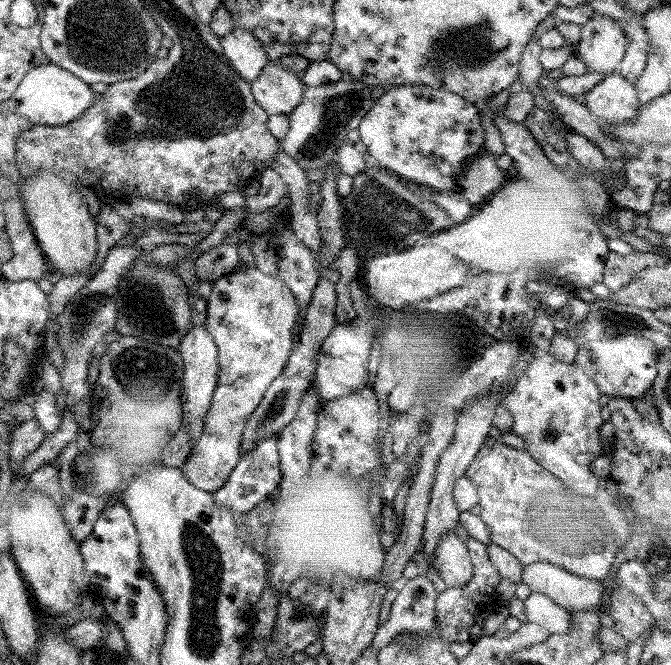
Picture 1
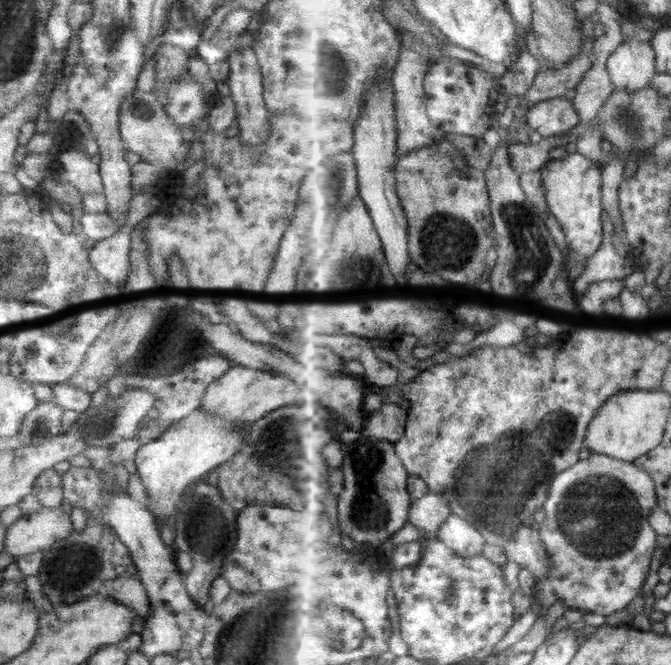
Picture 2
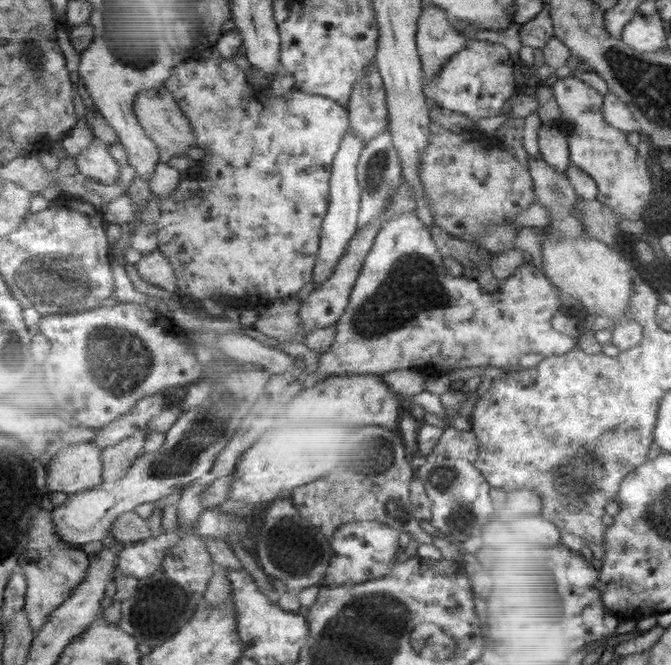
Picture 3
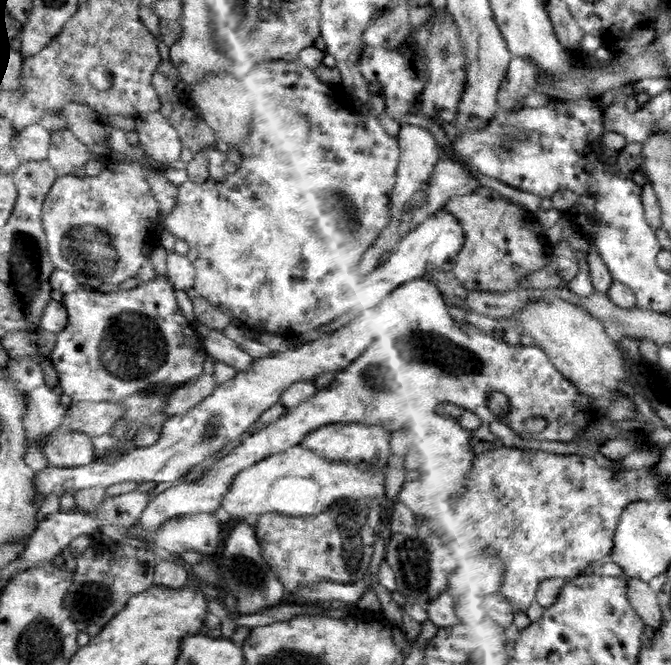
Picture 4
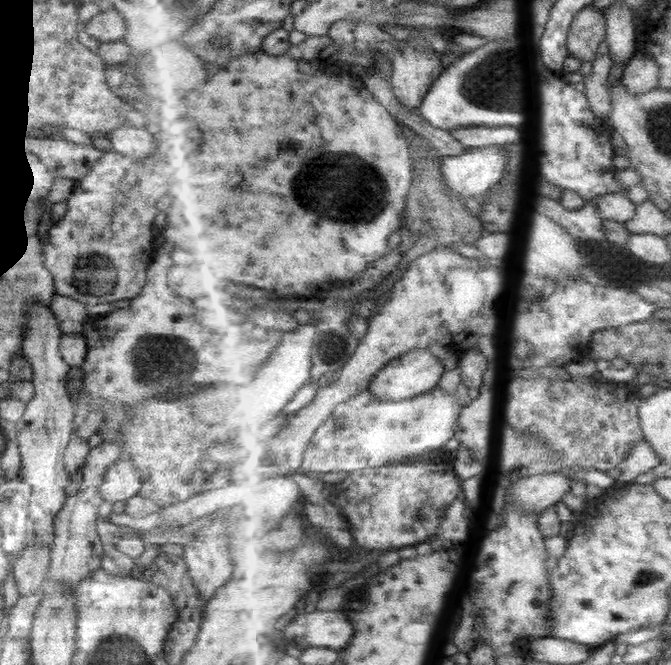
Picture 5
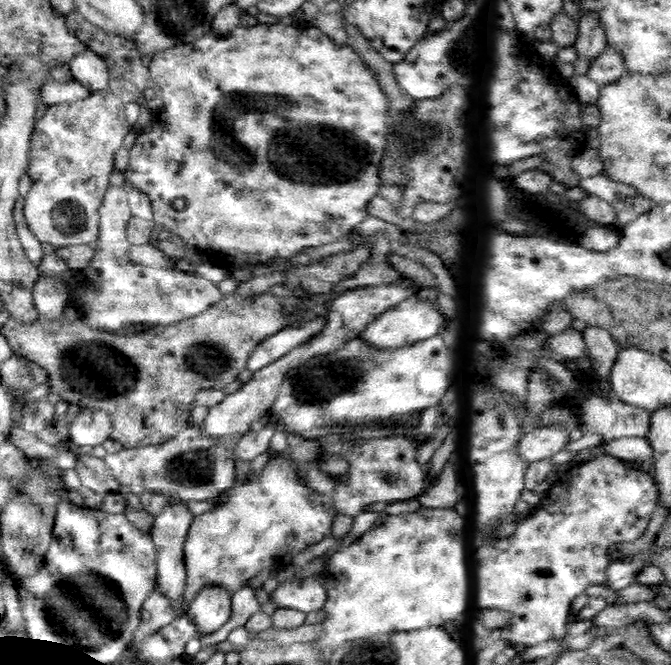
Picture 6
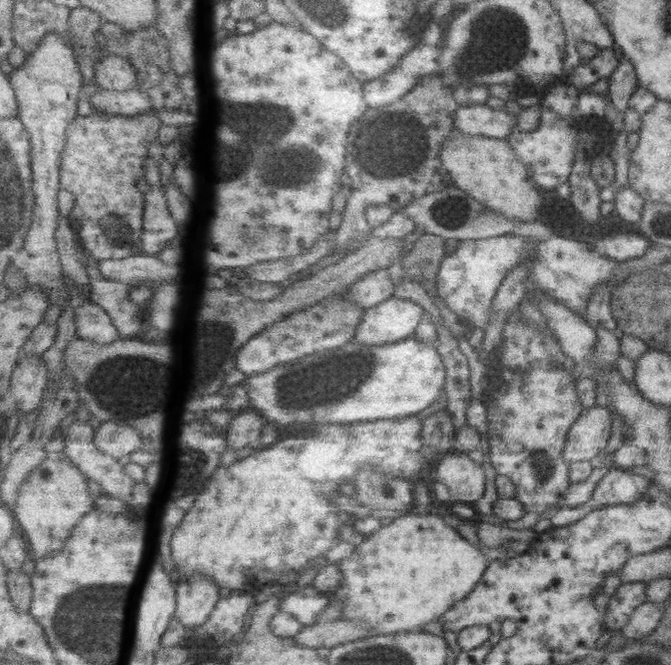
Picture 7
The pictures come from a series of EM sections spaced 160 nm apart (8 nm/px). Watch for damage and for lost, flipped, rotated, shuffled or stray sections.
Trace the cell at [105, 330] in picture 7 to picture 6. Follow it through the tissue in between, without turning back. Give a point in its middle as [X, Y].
[52, 296]

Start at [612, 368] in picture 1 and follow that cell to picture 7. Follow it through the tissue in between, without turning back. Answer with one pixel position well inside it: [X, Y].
[115, 439]

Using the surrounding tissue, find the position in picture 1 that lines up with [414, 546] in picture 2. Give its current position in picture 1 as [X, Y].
[292, 72]

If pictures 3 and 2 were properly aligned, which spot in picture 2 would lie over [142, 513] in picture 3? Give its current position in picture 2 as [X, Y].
[65, 473]

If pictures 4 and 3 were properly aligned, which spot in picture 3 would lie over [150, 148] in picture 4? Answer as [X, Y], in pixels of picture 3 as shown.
[85, 164]

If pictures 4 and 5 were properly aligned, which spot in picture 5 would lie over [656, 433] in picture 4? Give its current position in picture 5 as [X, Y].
[661, 331]

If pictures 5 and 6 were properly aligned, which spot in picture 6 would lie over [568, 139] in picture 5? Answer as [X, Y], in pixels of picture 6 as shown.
[538, 107]

